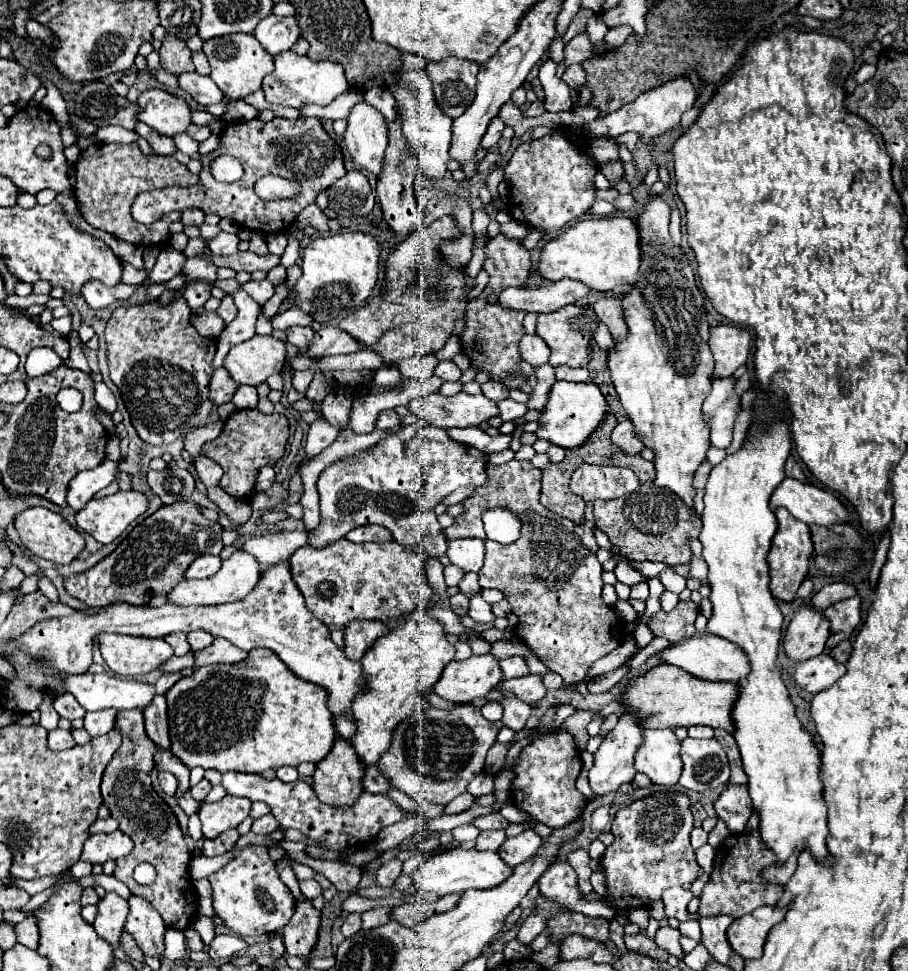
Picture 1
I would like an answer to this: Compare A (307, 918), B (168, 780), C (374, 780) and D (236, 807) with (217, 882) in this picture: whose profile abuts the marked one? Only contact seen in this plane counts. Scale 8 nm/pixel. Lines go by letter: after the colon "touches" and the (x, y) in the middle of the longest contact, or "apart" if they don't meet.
A: touches (291, 917)
B: apart
C: apart
D: apart

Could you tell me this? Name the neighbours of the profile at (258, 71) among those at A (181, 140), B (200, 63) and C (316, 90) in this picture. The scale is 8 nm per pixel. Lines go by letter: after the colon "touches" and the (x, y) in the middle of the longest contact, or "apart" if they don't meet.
A: apart
B: touches (207, 61)
C: touches (268, 73)

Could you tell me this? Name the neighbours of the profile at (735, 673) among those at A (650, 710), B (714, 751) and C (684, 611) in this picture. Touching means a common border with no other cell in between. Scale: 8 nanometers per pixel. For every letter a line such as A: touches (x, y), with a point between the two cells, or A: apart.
A: touches (697, 676)
B: apart
C: touches (683, 639)

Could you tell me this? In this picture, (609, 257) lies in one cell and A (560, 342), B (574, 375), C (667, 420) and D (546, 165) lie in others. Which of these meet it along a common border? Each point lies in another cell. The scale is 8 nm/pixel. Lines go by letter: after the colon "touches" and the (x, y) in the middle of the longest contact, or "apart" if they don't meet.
A: apart
B: apart
C: touches (641, 250)
D: touches (570, 224)

